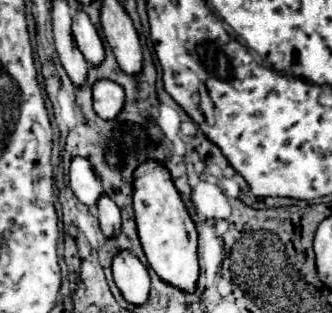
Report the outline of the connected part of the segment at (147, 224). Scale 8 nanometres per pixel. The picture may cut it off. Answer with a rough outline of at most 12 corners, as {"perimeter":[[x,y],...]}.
{"perimeter":[[163,164],[135,172],[133,208],[149,266],[193,294],[197,230]]}

